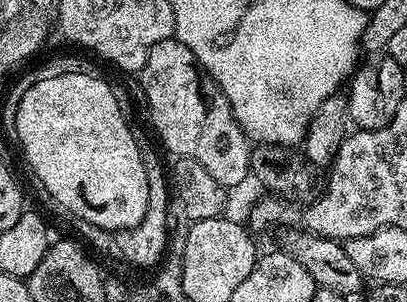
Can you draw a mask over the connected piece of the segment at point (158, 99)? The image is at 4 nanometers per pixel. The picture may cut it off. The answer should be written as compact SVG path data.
M174 39L157 43L157 47L149 51L149 59L145 59L145 67L139 70L137 80L143 88L147 109L151 112L150 128L153 133L155 128L154 136L164 150L167 148L169 152L175 153L176 158L188 157L201 163L201 167L205 167L205 171L209 171L209 175L213 175L213 179L217 179L217 183L222 185L234 187L243 180L248 180L252 142L233 115L231 104L225 99L219 85L201 68L199 60L193 55L193 51L189 51L189 47L185 47L185 43Z

